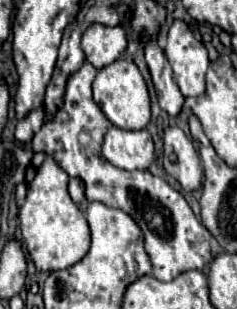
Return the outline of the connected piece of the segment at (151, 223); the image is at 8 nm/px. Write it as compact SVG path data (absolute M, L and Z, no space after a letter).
M85 62L67 82L63 106L57 114L43 124L33 138L33 152L47 152L69 174L79 176L85 182L85 196L89 202L101 202L111 208L127 212L145 236L145 250L153 264L153 276L169 282L187 270L203 270L211 262L211 234L195 218L193 210L165 180L153 176L149 170L121 170L101 156L103 136L111 122L101 108L93 102L91 82L97 76L97 68Z

